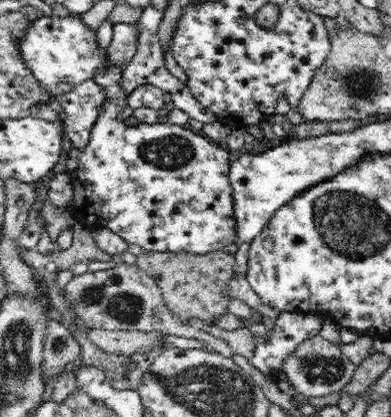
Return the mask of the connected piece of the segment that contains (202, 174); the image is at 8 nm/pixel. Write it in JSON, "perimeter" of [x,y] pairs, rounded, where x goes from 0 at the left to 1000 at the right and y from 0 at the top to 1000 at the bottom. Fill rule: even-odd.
{"perimeter":[[[353,53],[294,58],[289,94],[274,118],[281,168],[263,168],[238,187],[261,209],[266,249],[243,295],[233,302],[225,345],[210,357],[202,427],[187,424],[187,482],[169,508],[184,525],[217,525],[246,547],[279,547],[322,580],[355,588],[373,602],[488,604],[532,609],[601,578],[606,554],[598,523],[598,463],[588,446],[588,391],[583,355],[545,341],[488,305],[448,300],[432,290],[394,297],[322,300],[309,288],[315,237],[312,173],[345,134],[353,103]]]}

